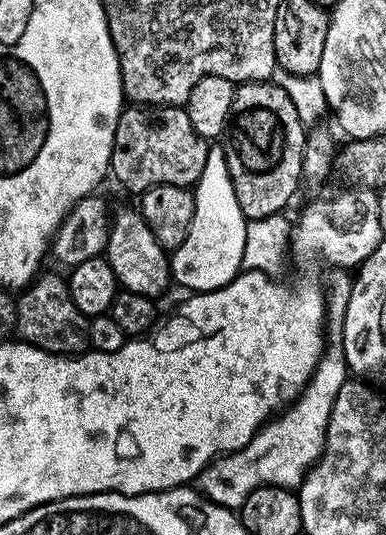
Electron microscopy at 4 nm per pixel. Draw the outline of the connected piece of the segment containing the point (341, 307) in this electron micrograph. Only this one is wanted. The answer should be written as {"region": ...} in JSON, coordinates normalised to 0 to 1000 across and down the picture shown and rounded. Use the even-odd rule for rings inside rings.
{"region":[[[889,501],[863,503],[870,505],[852,514],[850,533],[845,525],[847,643],[839,647],[837,667],[764,750],[687,787],[637,836],[562,854],[521,880],[503,901],[505,912],[557,944],[580,944],[604,955],[619,953],[637,925],[681,907],[718,907],[733,914],[764,916],[839,841],[845,798],[855,787],[865,746],[907,705],[907,692],[891,673],[891,591],[907,566],[915,520],[899,518],[881,505]]]}

